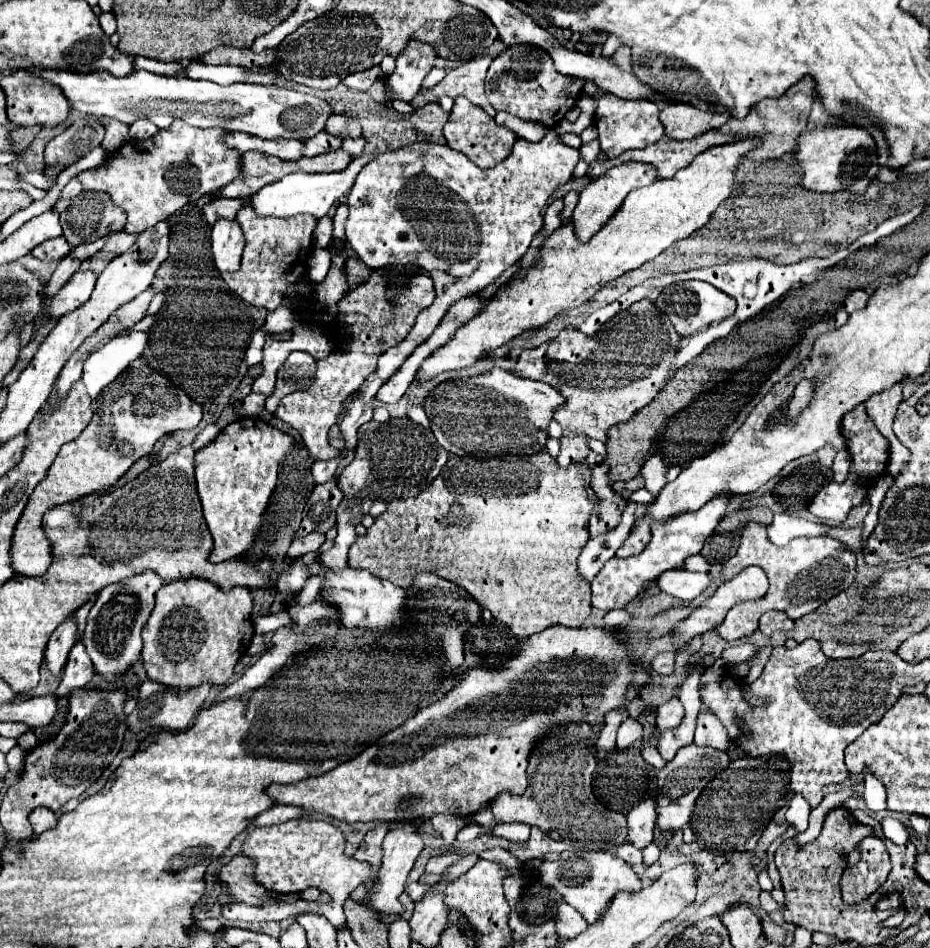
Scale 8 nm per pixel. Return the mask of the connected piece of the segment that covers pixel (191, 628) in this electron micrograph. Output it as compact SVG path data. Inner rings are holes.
M197 578L163 584L163 588L157 592L157 604L153 608L153 614L143 630L143 640L145 640L143 666L147 676L155 682L171 686L177 692L195 688L203 682L221 688L223 678L233 676L233 668L237 660L249 648L251 638L255 634L251 622L251 610L253 610L253 594L249 588L235 588L231 592L221 592L215 584Z

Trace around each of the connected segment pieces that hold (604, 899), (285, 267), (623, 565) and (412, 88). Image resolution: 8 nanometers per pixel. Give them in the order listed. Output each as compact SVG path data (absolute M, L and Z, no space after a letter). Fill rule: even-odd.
M563 852L557 862L543 862L539 866L539 880L545 886L553 886L589 924L597 922L599 916L605 914L617 892L637 892L643 888L633 868L611 852Z
M251 206L241 208L237 214L237 222L245 236L243 260L237 272L225 272L223 280L227 282L229 290L235 296L243 298L253 306L263 306L267 310L275 310L281 304L291 308L301 322L313 322L313 306L307 304L309 298L301 296L297 282L303 280L303 266L313 249L313 231L317 219L311 214L291 216L291 218L273 218L273 216L259 216Z
M717 496L717 500L709 500L709 504L705 504L697 512L687 512L685 516L677 516L677 520L669 520L669 524L657 524L657 528L653 528L653 538L649 546L639 556L611 558L591 582L591 592L593 592L591 604L603 612L623 608L635 596L643 594L663 572L683 570L685 560L693 554L699 554L709 534L717 528L719 520L725 514L727 502L729 496Z
M415 40L409 42L409 48L405 48L403 56L397 58L397 68L387 80L389 88L381 104L385 104L387 108L391 108L395 100L409 104L417 96L423 78L433 68L435 58L437 54L427 44L417 44Z

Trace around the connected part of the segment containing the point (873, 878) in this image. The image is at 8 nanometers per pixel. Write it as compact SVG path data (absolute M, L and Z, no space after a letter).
M875 836L863 838L861 846L861 860L851 870L845 868L841 878L841 890L845 904L857 904L869 898L885 880L891 871L889 854L883 840Z

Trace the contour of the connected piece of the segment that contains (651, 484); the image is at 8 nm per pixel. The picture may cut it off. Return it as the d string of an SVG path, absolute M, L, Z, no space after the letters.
M659 454L651 456L651 458L643 464L641 476L645 478L645 488L647 488L653 496L657 496L657 494L661 492L661 488L667 484L667 480L665 480L667 470L669 470L669 464L667 464Z

